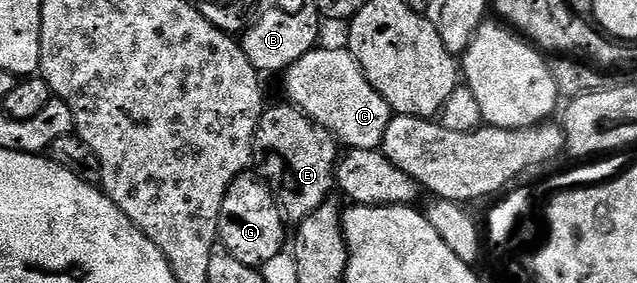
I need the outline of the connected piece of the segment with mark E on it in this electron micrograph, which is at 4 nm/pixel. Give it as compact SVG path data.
M289 104L263 109L254 137L254 158L262 165L261 177L276 192L287 223L303 222L335 193L339 157L338 139L301 110Z

